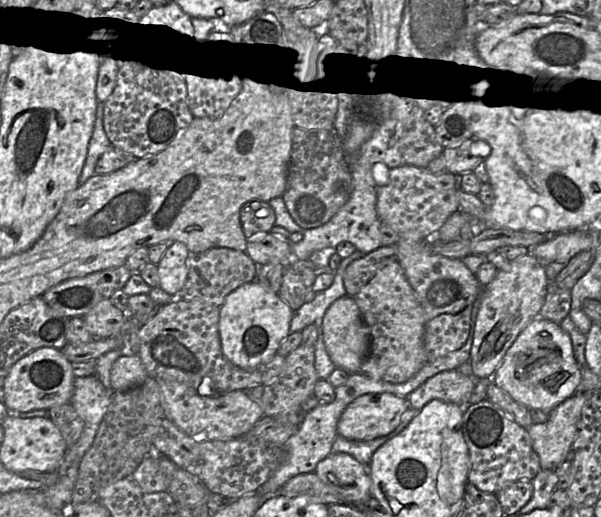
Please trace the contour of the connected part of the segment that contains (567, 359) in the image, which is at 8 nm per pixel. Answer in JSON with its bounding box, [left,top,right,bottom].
[492,317,582,412]

